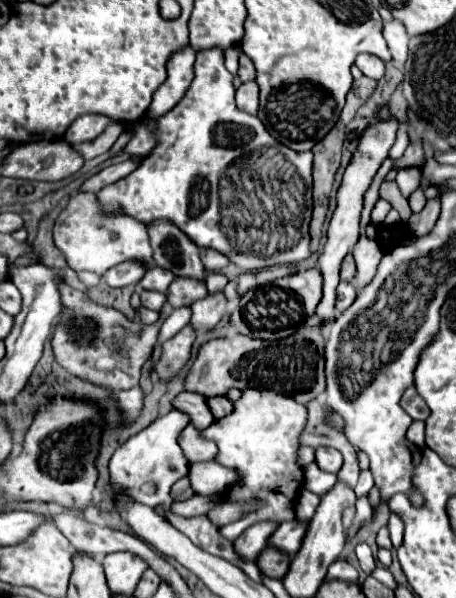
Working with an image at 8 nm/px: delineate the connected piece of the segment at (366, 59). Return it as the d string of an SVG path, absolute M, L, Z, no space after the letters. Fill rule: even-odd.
M358 54L356 58L356 66L360 68L360 72L368 78L380 80L384 76L384 62L378 56L372 54Z

